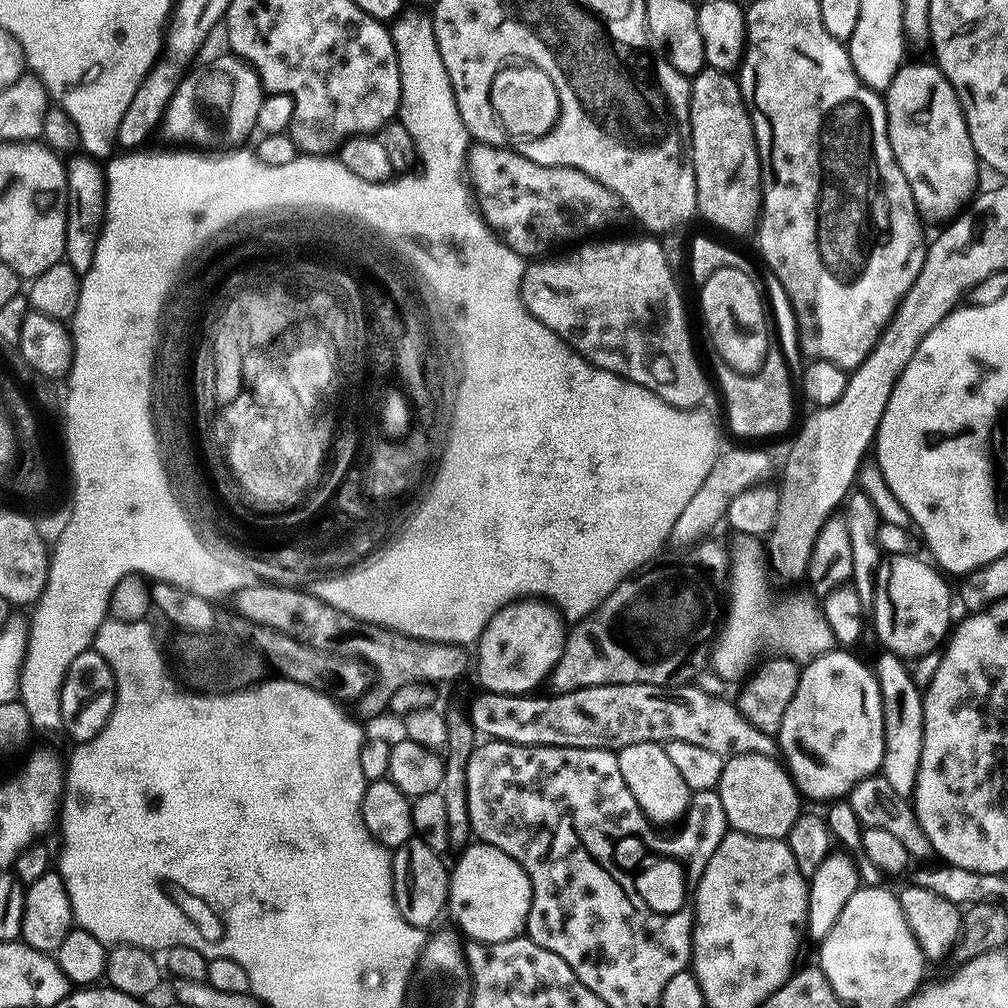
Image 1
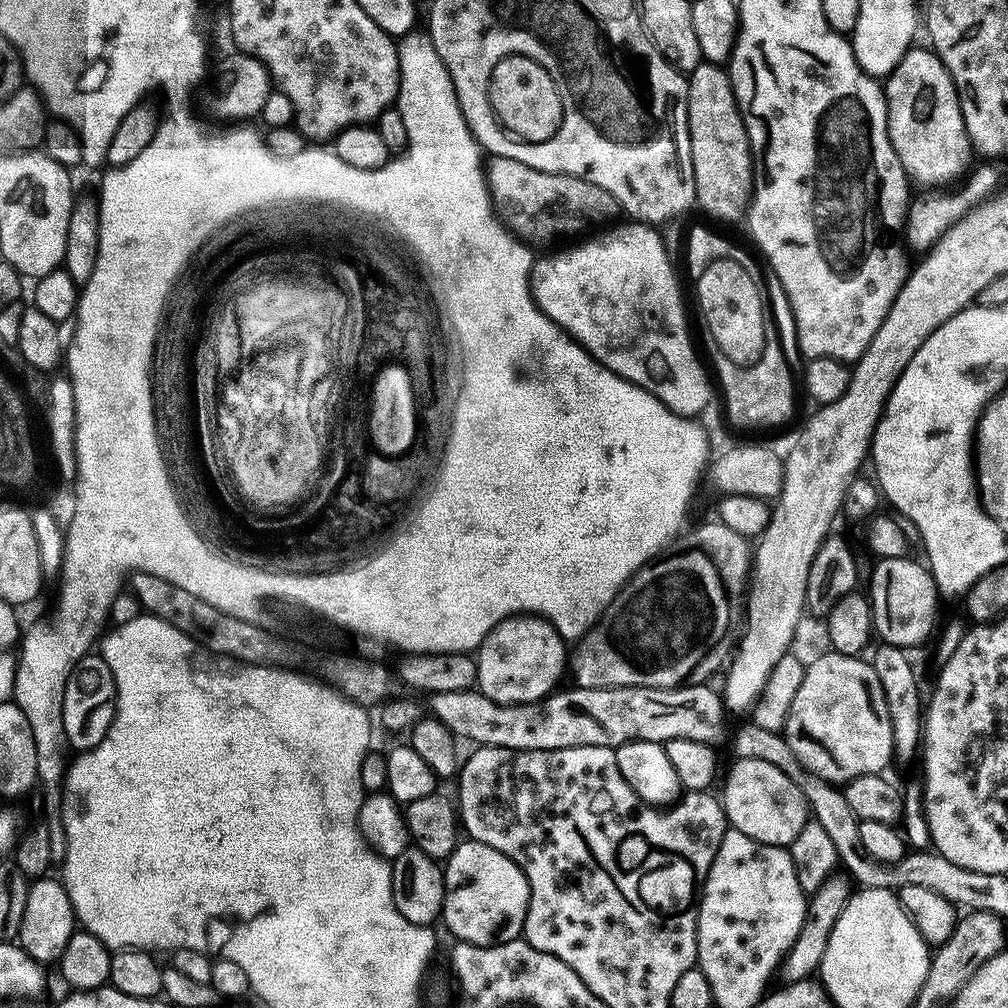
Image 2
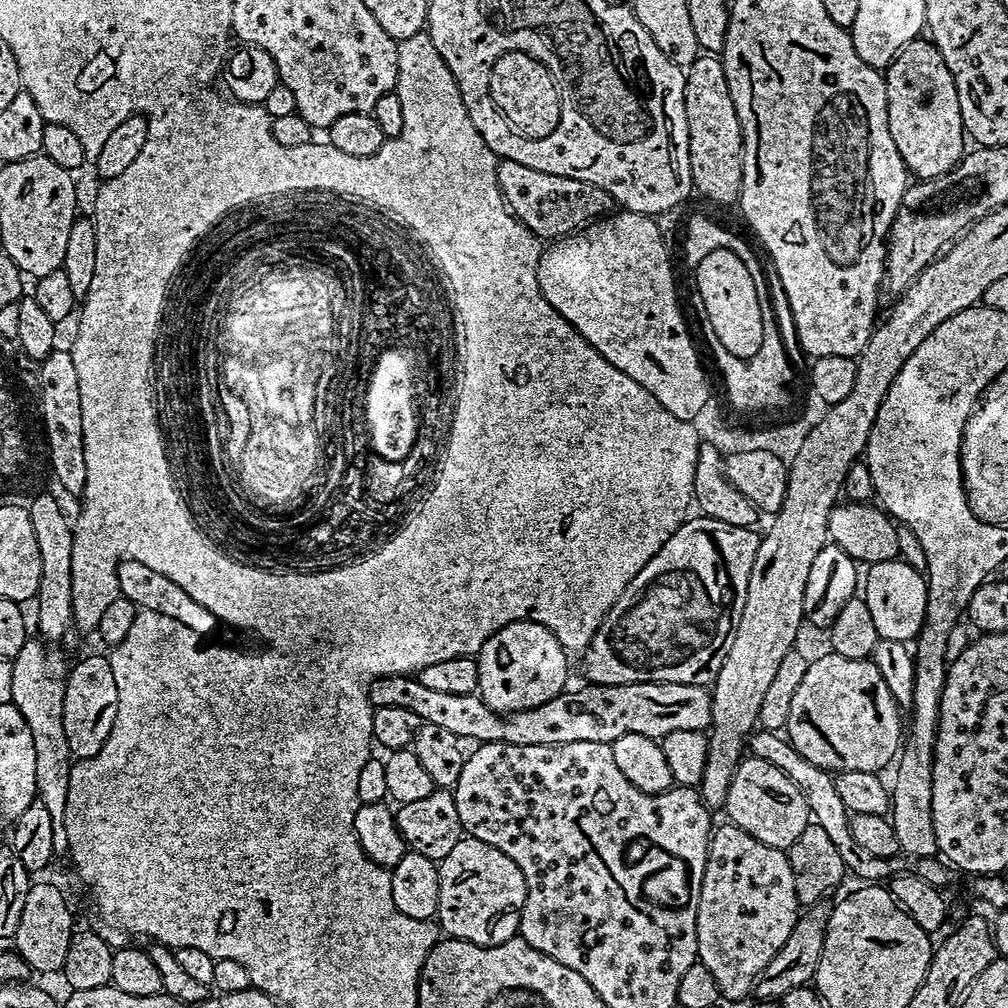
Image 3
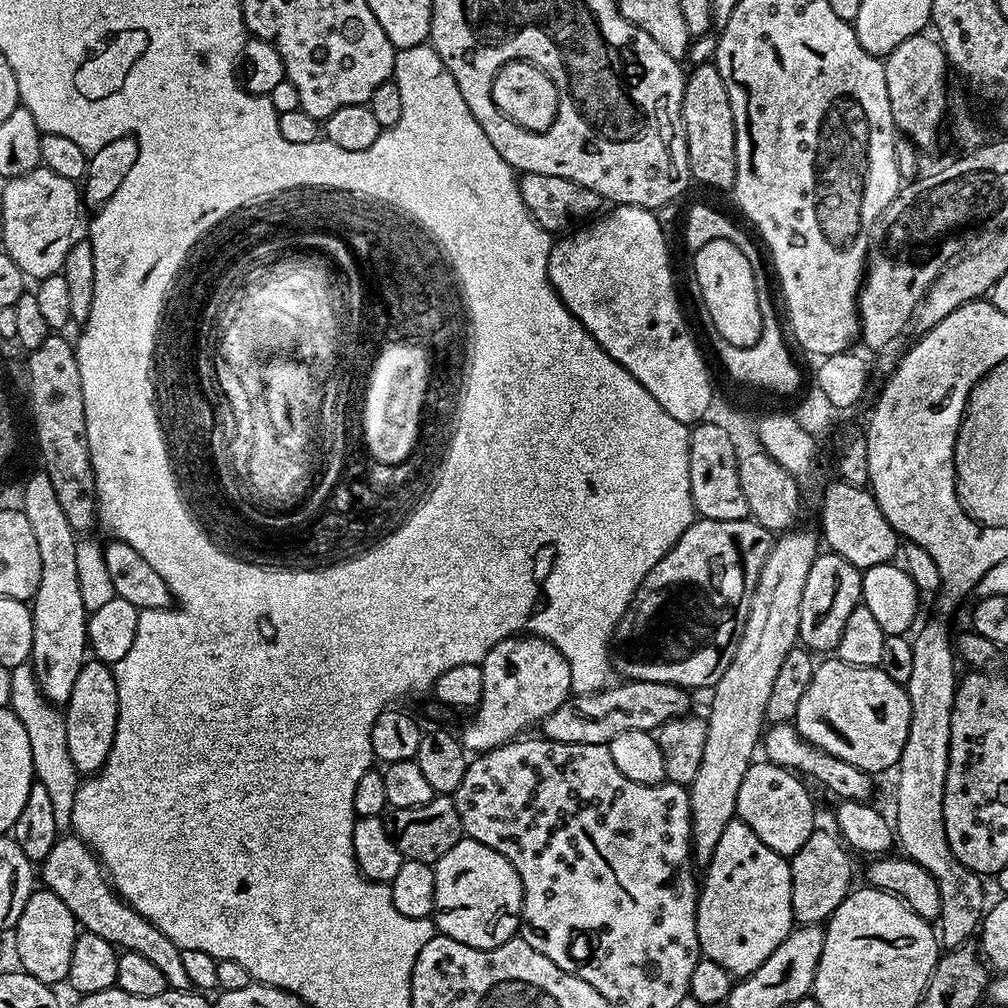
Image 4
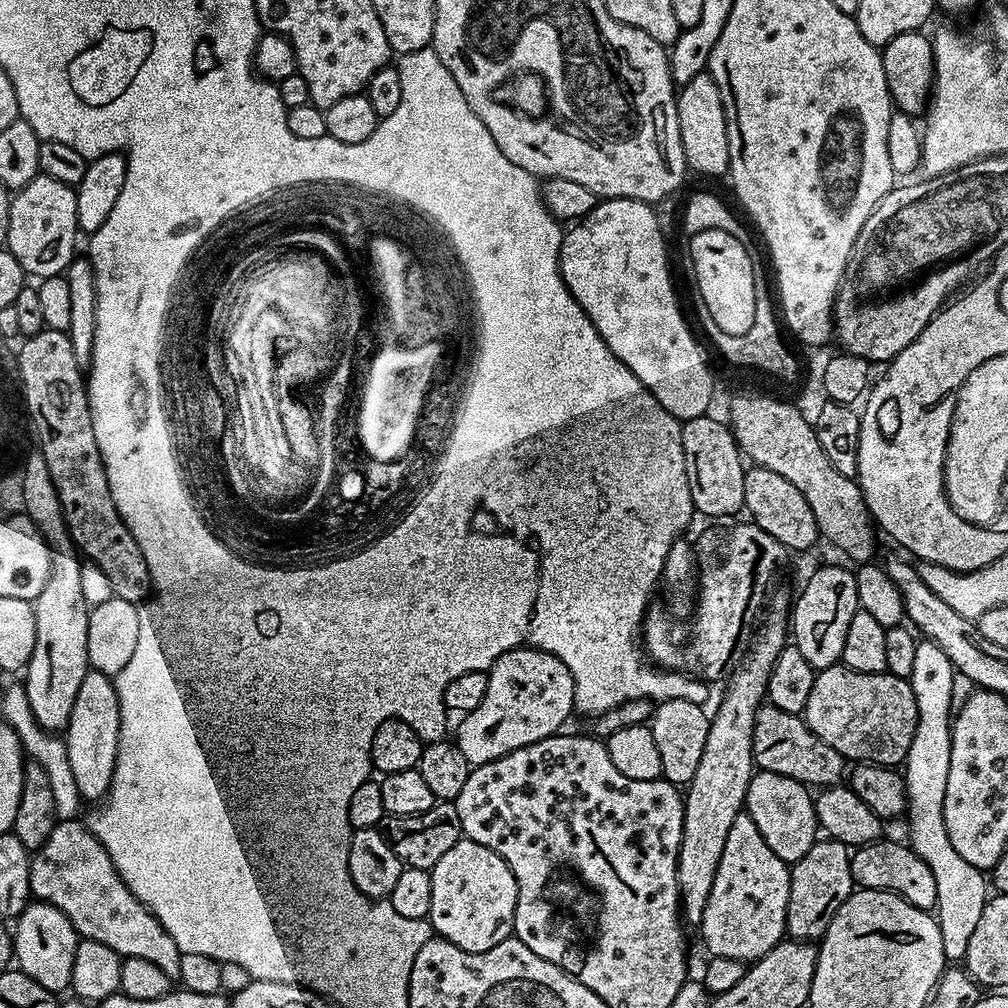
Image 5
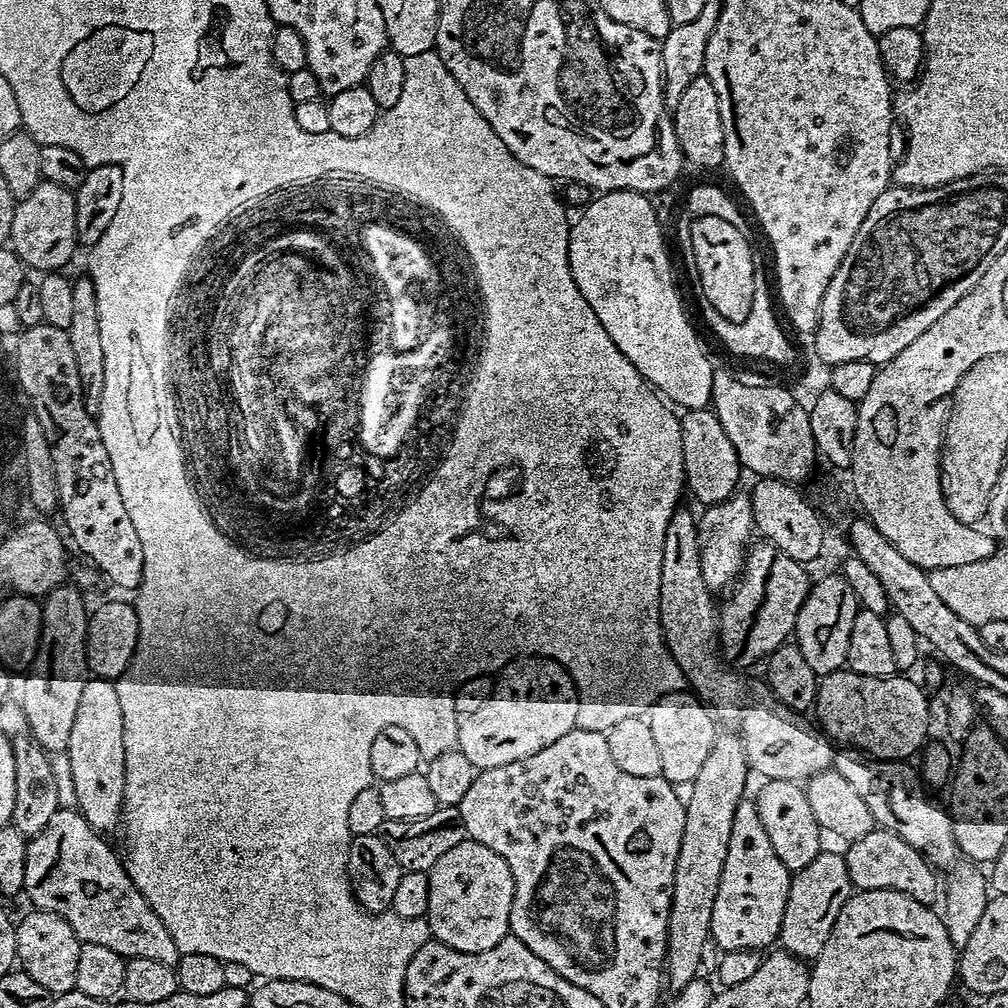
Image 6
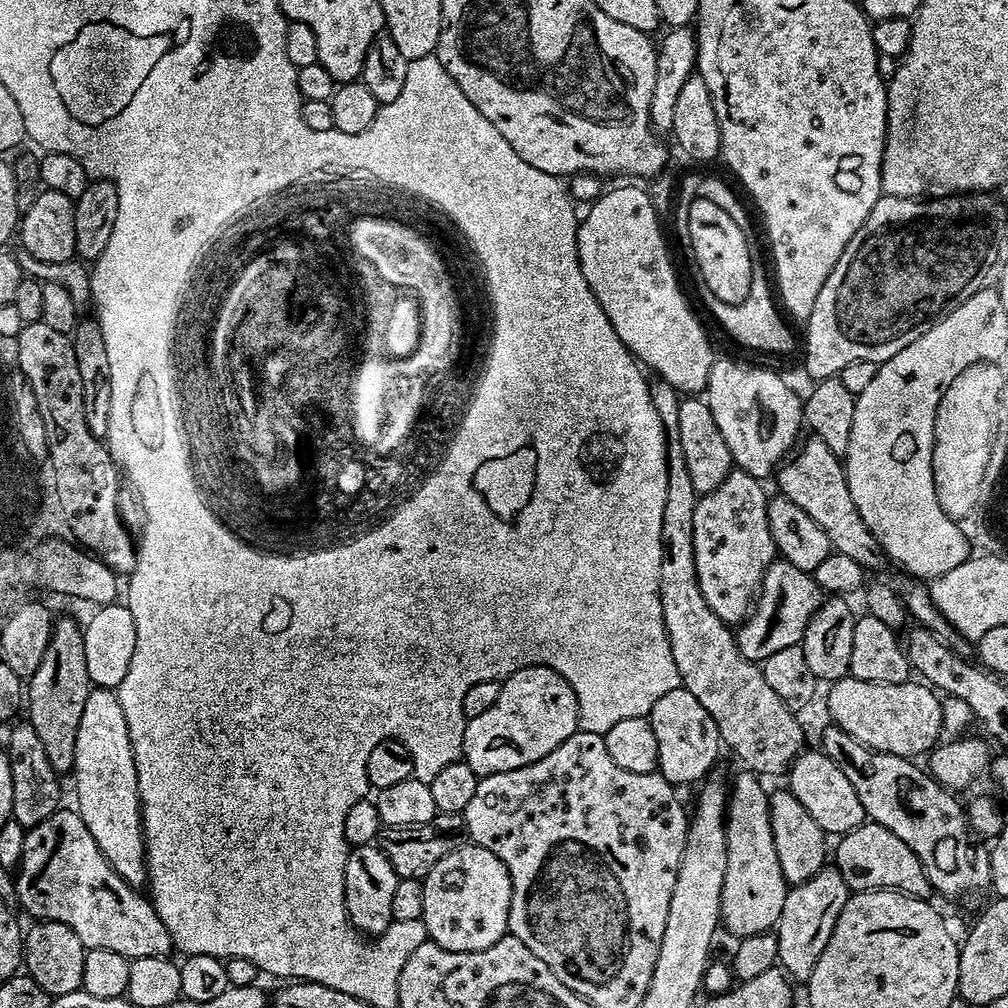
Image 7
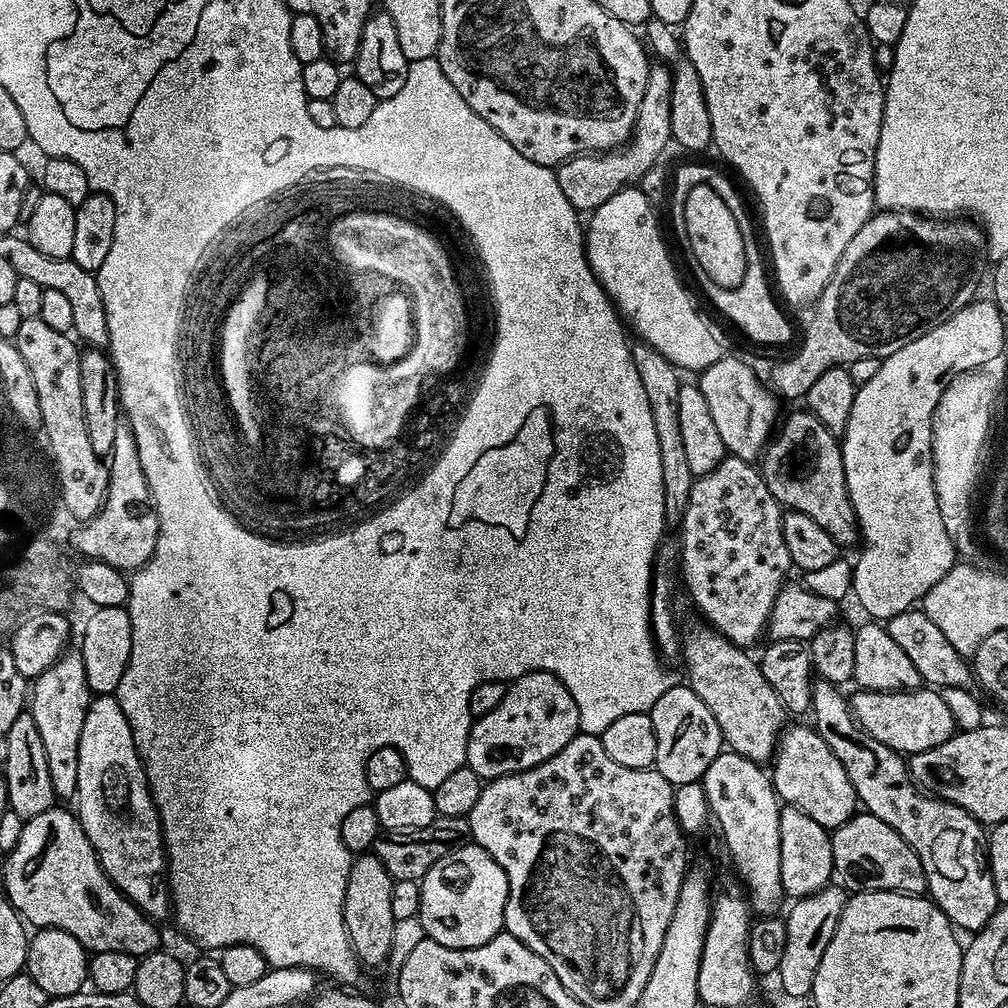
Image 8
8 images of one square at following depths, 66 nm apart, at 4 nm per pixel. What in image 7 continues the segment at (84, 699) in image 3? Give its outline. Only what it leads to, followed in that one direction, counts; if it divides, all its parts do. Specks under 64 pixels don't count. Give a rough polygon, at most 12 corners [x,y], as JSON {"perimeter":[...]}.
{"perimeter":[[93,687],[74,742],[75,811],[123,880],[148,882],[120,697]]}

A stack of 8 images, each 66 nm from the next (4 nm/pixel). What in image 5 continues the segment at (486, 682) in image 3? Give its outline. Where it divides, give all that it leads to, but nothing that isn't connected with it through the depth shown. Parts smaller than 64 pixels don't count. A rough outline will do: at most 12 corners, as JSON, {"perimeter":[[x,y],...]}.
{"perimeter":[[515,648],[455,725],[469,765],[555,736],[574,678],[554,654]]}

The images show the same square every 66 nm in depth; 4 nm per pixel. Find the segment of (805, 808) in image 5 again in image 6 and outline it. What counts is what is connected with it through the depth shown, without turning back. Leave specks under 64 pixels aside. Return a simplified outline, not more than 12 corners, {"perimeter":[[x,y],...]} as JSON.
{"perimeter":[[764,780],[754,799],[774,854],[795,874],[822,851],[797,781]]}

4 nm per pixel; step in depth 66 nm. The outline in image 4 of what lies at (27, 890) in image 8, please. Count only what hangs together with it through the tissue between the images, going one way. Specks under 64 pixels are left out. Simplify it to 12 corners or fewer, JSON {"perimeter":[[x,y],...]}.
{"perimeter":[[64,834],[42,884],[83,931],[143,954],[192,988],[181,949],[116,893],[95,852]]}

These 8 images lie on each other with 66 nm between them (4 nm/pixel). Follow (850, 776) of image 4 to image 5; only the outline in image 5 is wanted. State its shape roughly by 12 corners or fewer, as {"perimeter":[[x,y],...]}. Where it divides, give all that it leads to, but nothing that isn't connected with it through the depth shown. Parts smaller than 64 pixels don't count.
{"perimeter":[[765,703],[756,714],[757,769],[820,790],[846,776],[844,756],[803,715]]}

